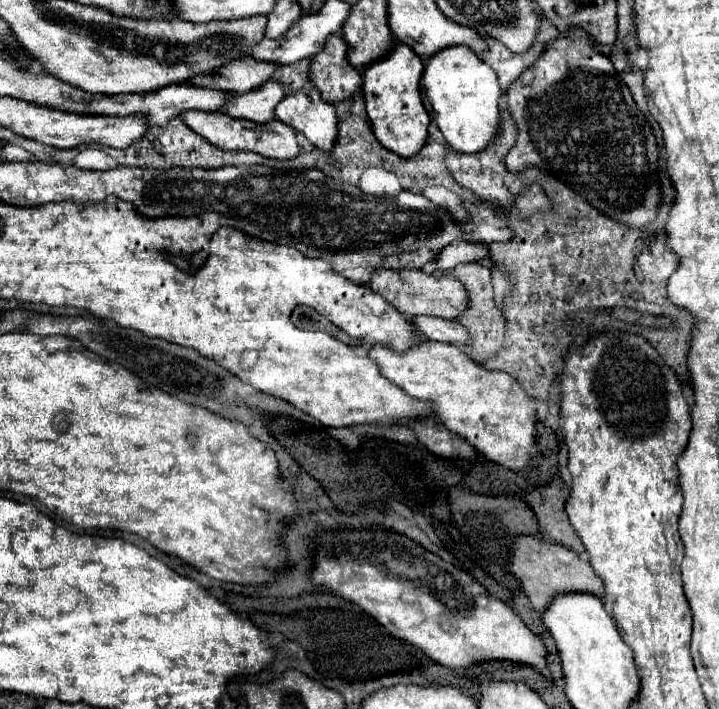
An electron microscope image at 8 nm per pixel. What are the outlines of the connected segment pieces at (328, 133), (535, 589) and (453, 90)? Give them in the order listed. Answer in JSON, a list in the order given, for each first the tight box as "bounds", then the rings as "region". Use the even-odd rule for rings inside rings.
[{"bounds":[275,83,337,151],"region":[[[311,83],[285,95],[285,99],[281,99],[281,103],[275,107],[275,117],[297,131],[303,131],[315,147],[323,151],[333,149],[337,135],[335,107],[325,103],[317,87]]]},{"bounds":[511,535,603,609],"region":[[[521,535],[515,539],[515,549],[511,557],[511,573],[521,581],[533,609],[547,609],[557,595],[565,593],[591,593],[603,599],[603,581],[595,575],[589,561],[583,561],[577,553],[555,541],[545,541],[531,535]]]},{"bounds":[421,47,503,153],"region":[[[447,47],[427,59],[421,83],[425,109],[457,153],[477,153],[495,139],[499,133],[499,97],[503,93],[495,71],[469,47]]]}]

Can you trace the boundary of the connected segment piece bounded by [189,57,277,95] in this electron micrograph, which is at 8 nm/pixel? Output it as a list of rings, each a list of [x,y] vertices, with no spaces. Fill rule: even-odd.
[[[237,59],[237,63],[227,63],[225,67],[221,67],[221,71],[217,71],[217,75],[201,75],[201,79],[189,79],[189,83],[193,83],[195,87],[221,87],[221,91],[233,91],[237,95],[247,93],[257,89],[261,83],[265,83],[271,73],[277,69],[277,65],[273,63],[261,63],[255,59]]]

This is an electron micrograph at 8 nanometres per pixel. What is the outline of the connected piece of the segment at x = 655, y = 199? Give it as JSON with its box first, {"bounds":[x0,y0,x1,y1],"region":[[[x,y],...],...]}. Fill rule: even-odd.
{"bounds":[505,27,661,227],"region":[[[571,27],[571,31],[551,39],[539,59],[509,85],[505,95],[519,129],[517,141],[505,159],[509,171],[517,173],[529,165],[541,167],[625,227],[647,227],[653,221],[661,197],[659,177],[653,171],[659,157],[653,129],[637,111],[627,85],[615,73],[609,59],[591,47],[585,31]]]}

